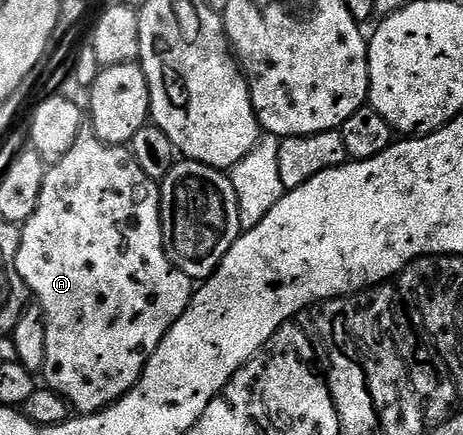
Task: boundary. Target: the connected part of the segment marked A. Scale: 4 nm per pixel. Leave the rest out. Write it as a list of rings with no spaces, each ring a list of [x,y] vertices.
[[[83,130],[77,135],[77,141],[59,158],[56,164],[46,171],[43,178],[43,186],[39,194],[39,202],[35,206],[35,214],[20,225],[21,245],[17,255],[17,269],[19,278],[23,278],[26,289],[37,299],[36,307],[39,309],[45,324],[45,337],[47,338],[47,358],[43,369],[44,383],[54,392],[63,397],[70,409],[77,414],[100,412],[109,407],[121,396],[126,396],[131,388],[137,385],[137,379],[143,374],[153,351],[165,340],[165,335],[171,330],[171,326],[187,310],[187,306],[193,300],[195,291],[194,281],[189,279],[169,261],[163,242],[163,230],[161,229],[161,189],[158,181],[147,178],[143,174],[139,162],[135,162],[133,153],[128,147],[119,144],[103,142],[91,130]]]

